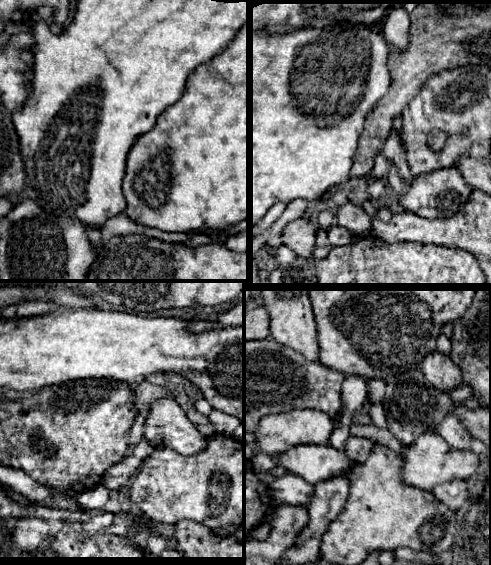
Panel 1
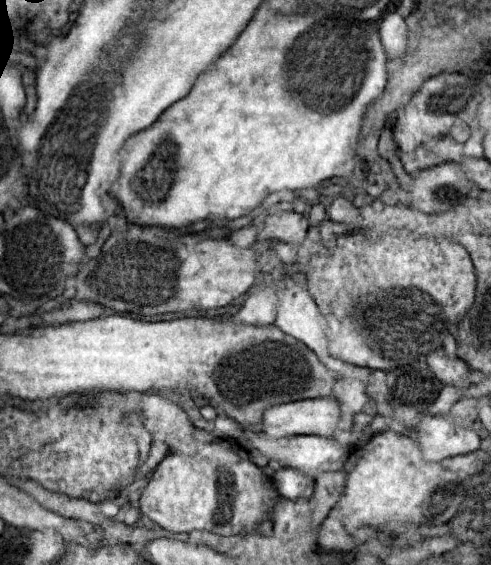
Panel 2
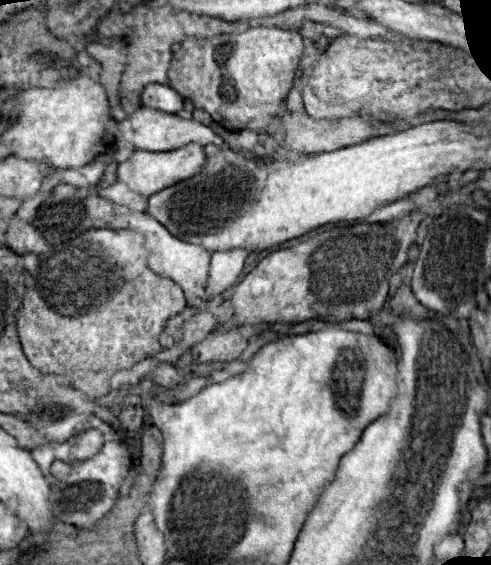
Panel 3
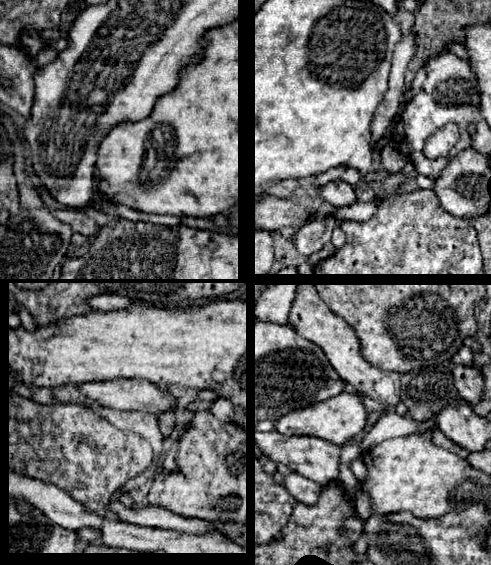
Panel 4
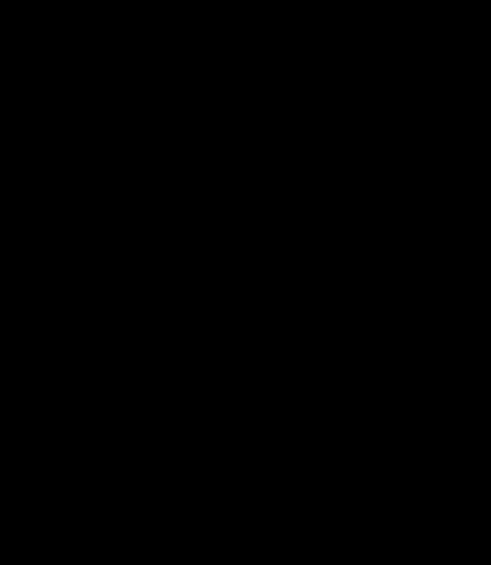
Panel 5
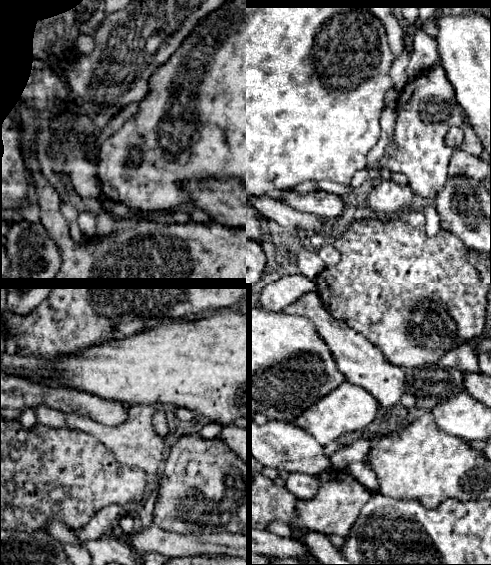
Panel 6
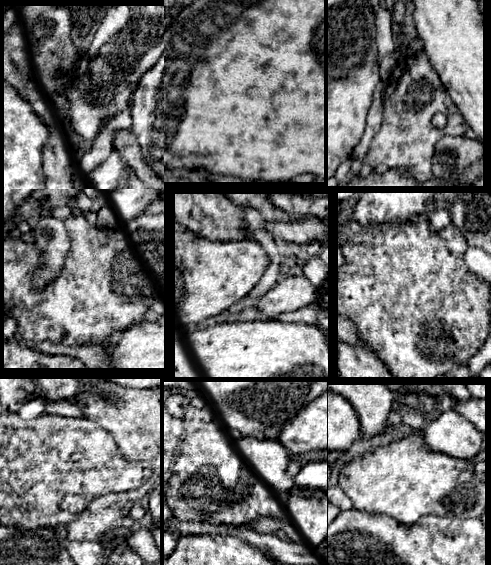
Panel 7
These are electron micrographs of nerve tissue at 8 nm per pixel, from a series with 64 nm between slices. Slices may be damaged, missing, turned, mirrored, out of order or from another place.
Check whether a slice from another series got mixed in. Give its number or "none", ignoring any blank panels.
none

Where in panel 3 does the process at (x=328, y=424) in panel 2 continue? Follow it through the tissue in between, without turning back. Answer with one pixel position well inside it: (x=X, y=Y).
(x=146, y=173)

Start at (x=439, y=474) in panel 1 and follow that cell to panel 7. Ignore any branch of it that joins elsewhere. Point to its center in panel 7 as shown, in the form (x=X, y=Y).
(x=451, y=433)

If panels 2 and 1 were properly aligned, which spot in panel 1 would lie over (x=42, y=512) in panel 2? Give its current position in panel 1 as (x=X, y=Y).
(x=28, y=503)

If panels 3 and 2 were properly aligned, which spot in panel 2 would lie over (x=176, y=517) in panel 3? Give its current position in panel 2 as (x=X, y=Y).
(x=364, y=61)

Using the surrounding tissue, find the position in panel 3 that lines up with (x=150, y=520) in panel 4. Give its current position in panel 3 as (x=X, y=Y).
(x=294, y=15)

